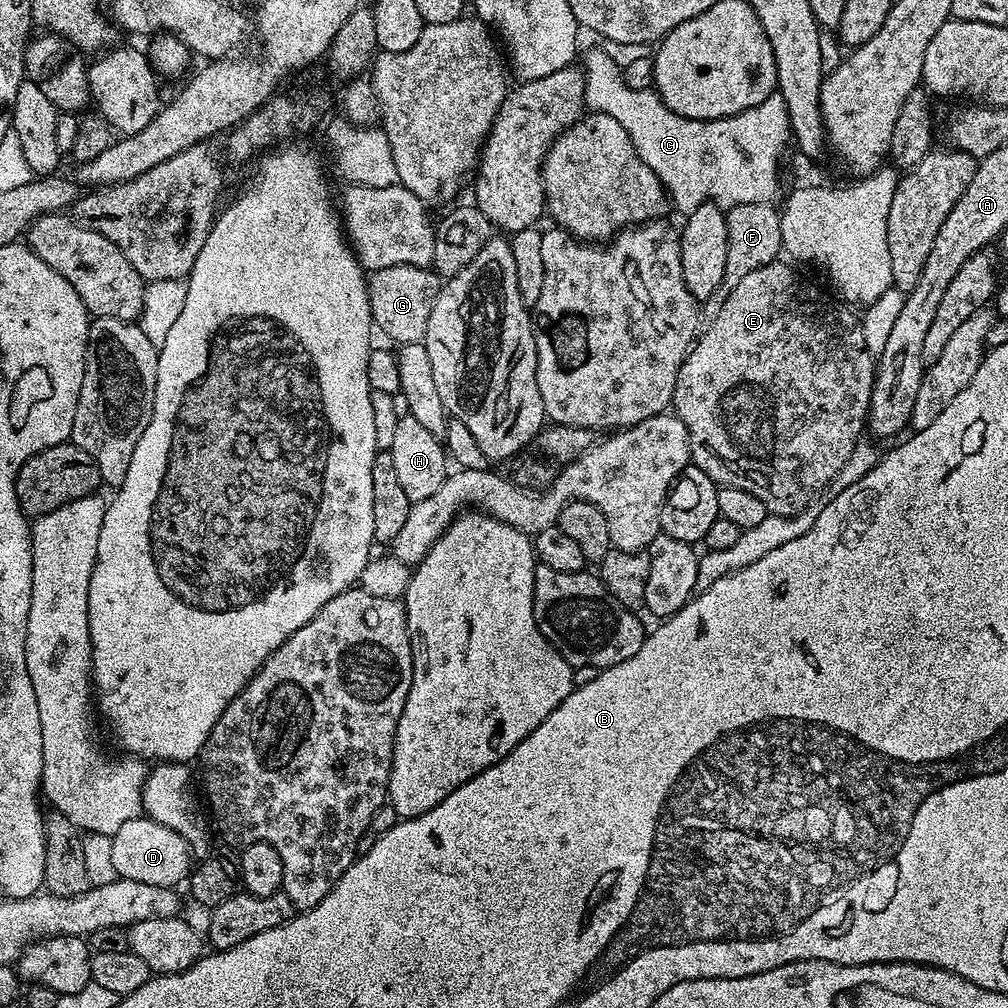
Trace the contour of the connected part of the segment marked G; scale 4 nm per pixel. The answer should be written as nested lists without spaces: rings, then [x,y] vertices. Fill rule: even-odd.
[[[386,266],[368,276],[368,297],[372,322],[393,340],[393,345],[419,344],[426,334],[426,322],[430,322],[430,310],[434,310],[434,298],[438,298],[442,280],[432,268],[418,266]]]

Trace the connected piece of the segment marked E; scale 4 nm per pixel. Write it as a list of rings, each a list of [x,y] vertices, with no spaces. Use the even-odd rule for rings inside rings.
[[[777,258],[772,264],[758,266],[758,270],[750,270],[750,274],[746,274],[746,278],[742,278],[742,282],[738,282],[738,286],[734,286],[734,290],[730,290],[730,298],[726,298],[726,302],[722,302],[722,310],[718,310],[714,319],[707,321],[706,327],[699,333],[698,339],[688,349],[688,357],[684,359],[684,365],[680,368],[676,379],[671,403],[674,415],[681,422],[690,422],[688,455],[691,463],[695,467],[701,468],[718,486],[737,488],[754,494],[754,498],[760,499],[766,505],[769,514],[774,516],[797,516],[799,512],[803,512],[813,503],[812,499],[820,491],[823,493],[827,489],[828,483],[836,477],[838,470],[842,470],[842,466],[846,466],[846,458],[850,458],[854,446],[865,431],[870,394],[876,377],[876,360],[874,353],[868,349],[863,338],[861,317],[857,313],[852,313],[855,311],[851,307],[845,306],[839,299],[831,300],[818,285],[803,280],[791,268],[793,265],[788,264],[783,264],[783,259]],[[722,396],[728,400],[728,408],[730,408],[730,410],[726,410],[726,418],[720,414],[720,410],[716,410],[720,404],[718,398],[722,398]]]

